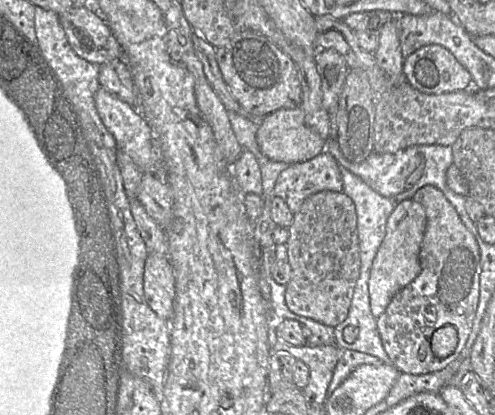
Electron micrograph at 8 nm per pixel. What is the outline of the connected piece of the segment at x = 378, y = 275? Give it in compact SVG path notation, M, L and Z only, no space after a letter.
M413 198L397 204L388 217L386 234L371 264L368 282L370 308L375 318L381 316L393 297L419 274L419 254L426 223L424 208Z

